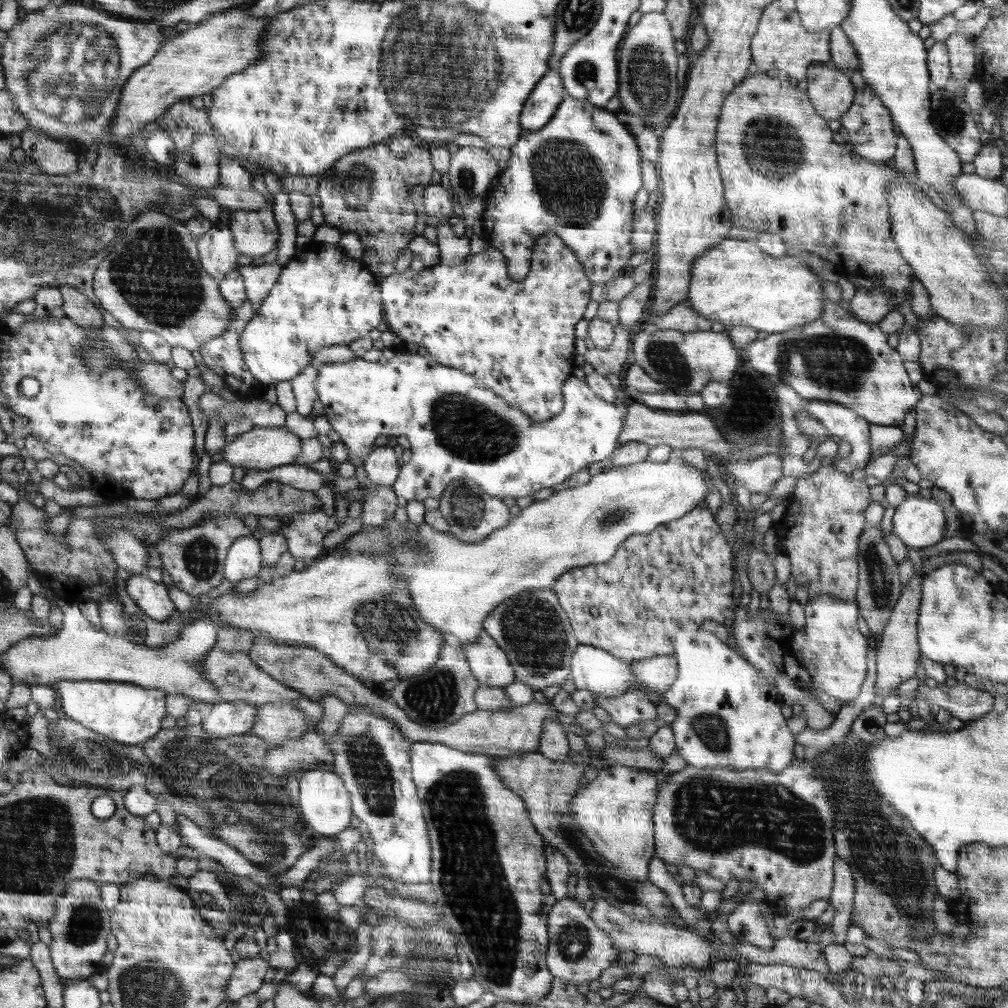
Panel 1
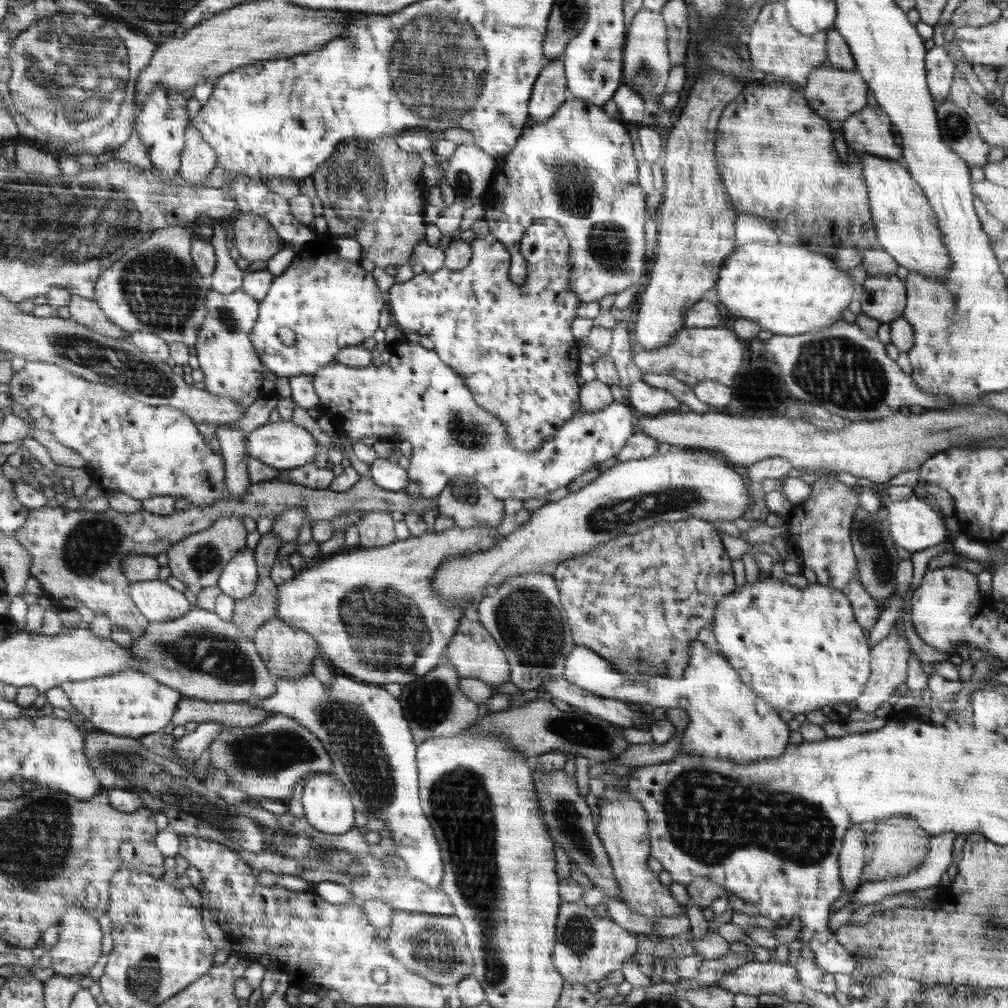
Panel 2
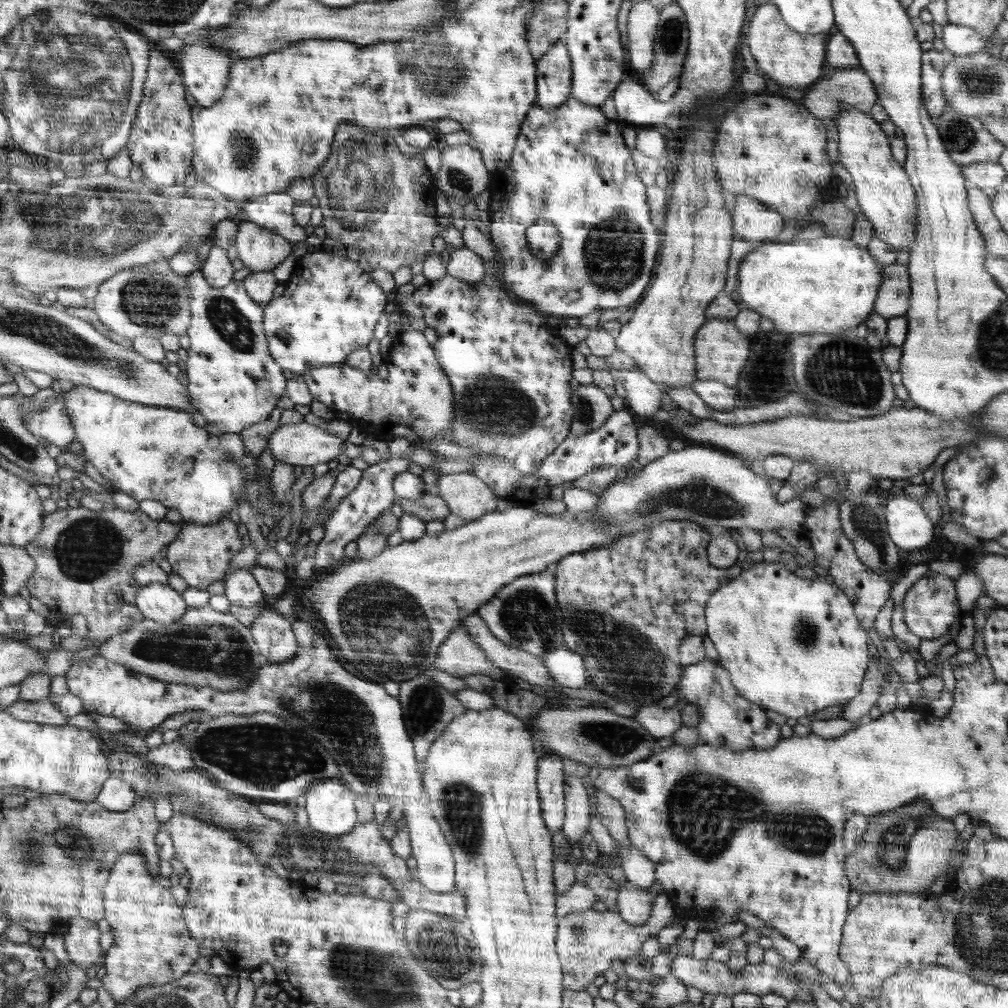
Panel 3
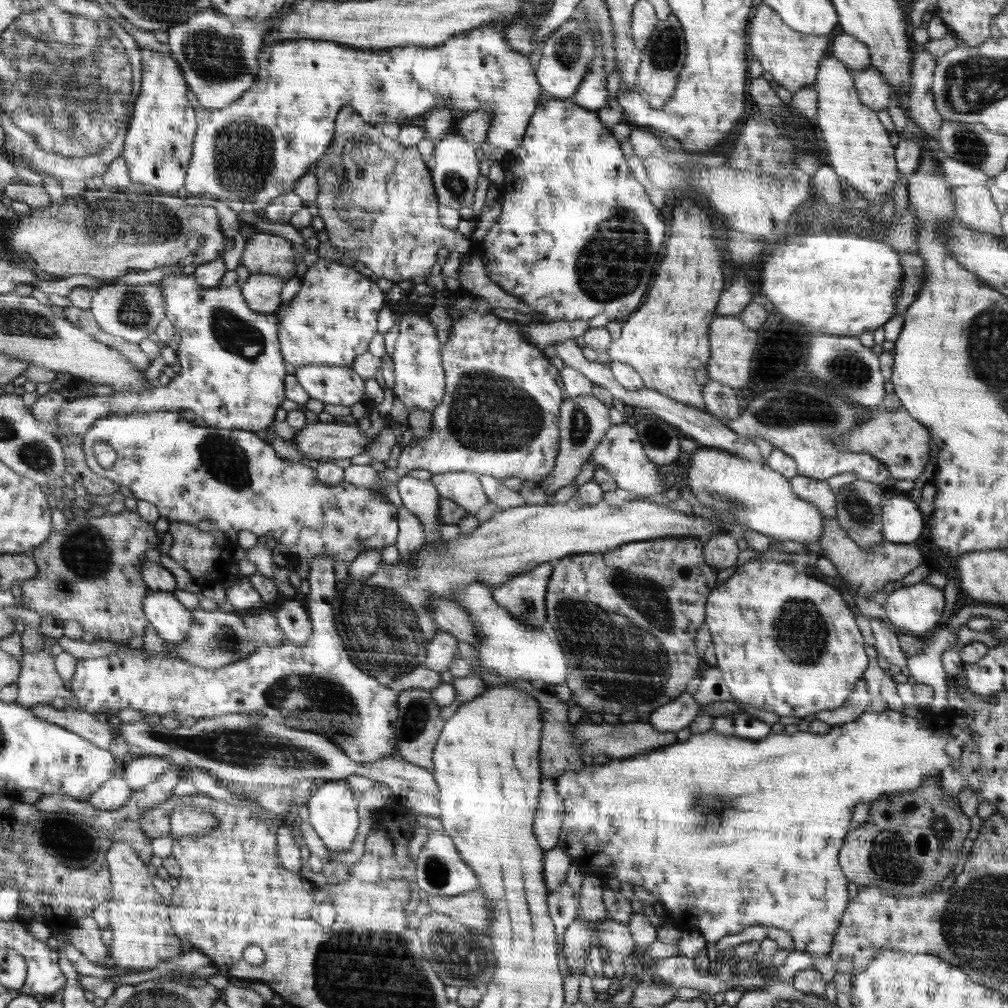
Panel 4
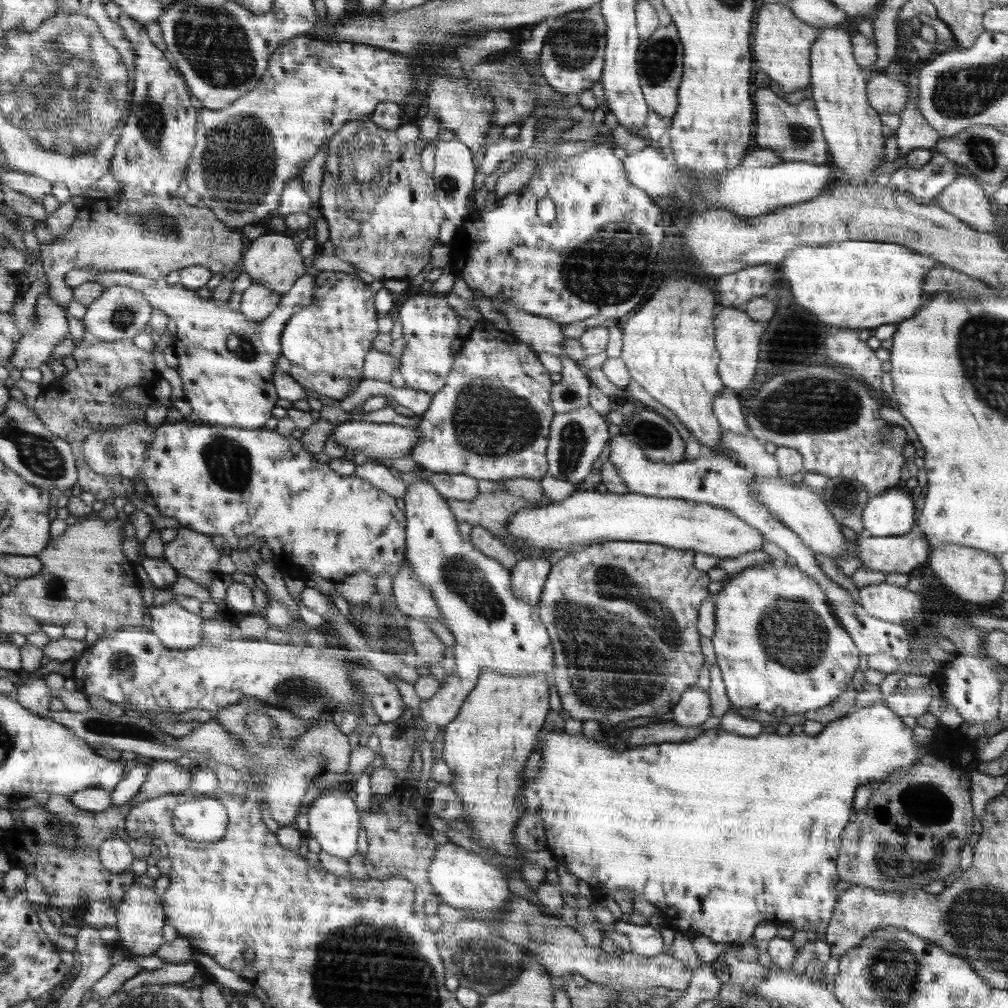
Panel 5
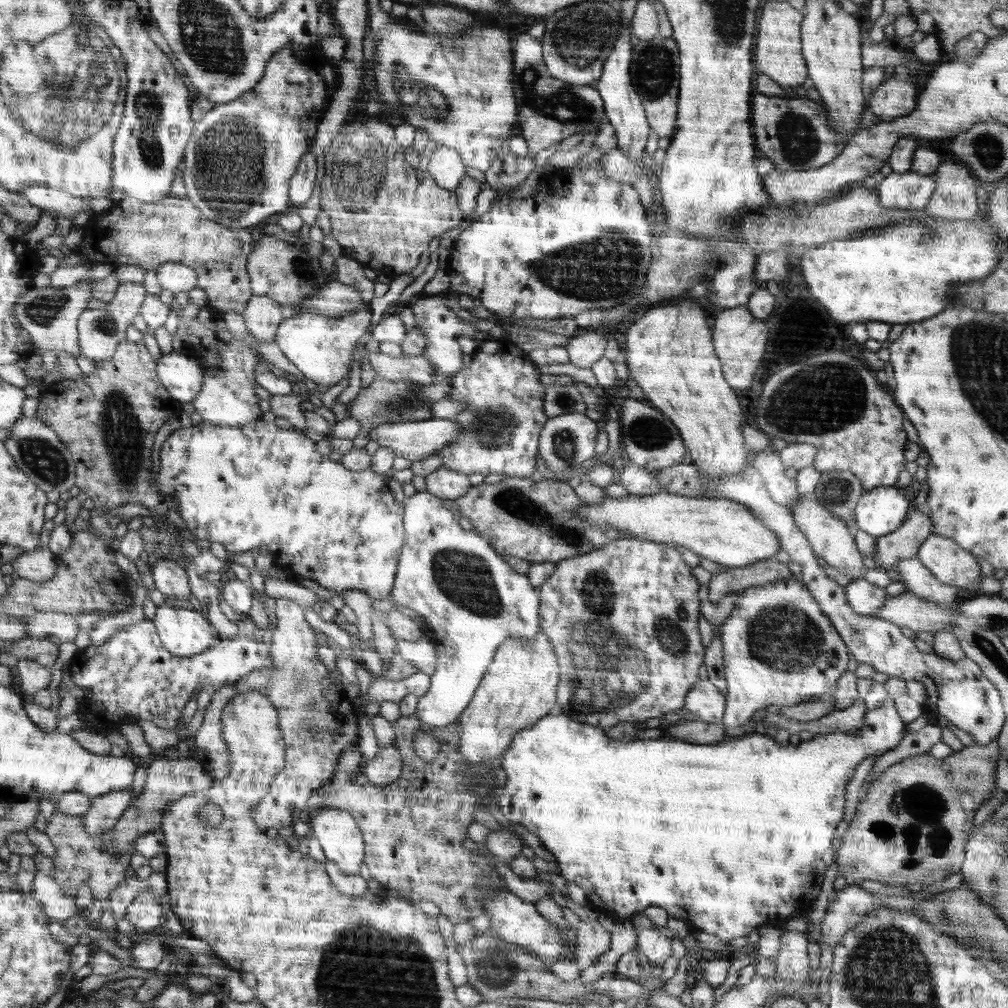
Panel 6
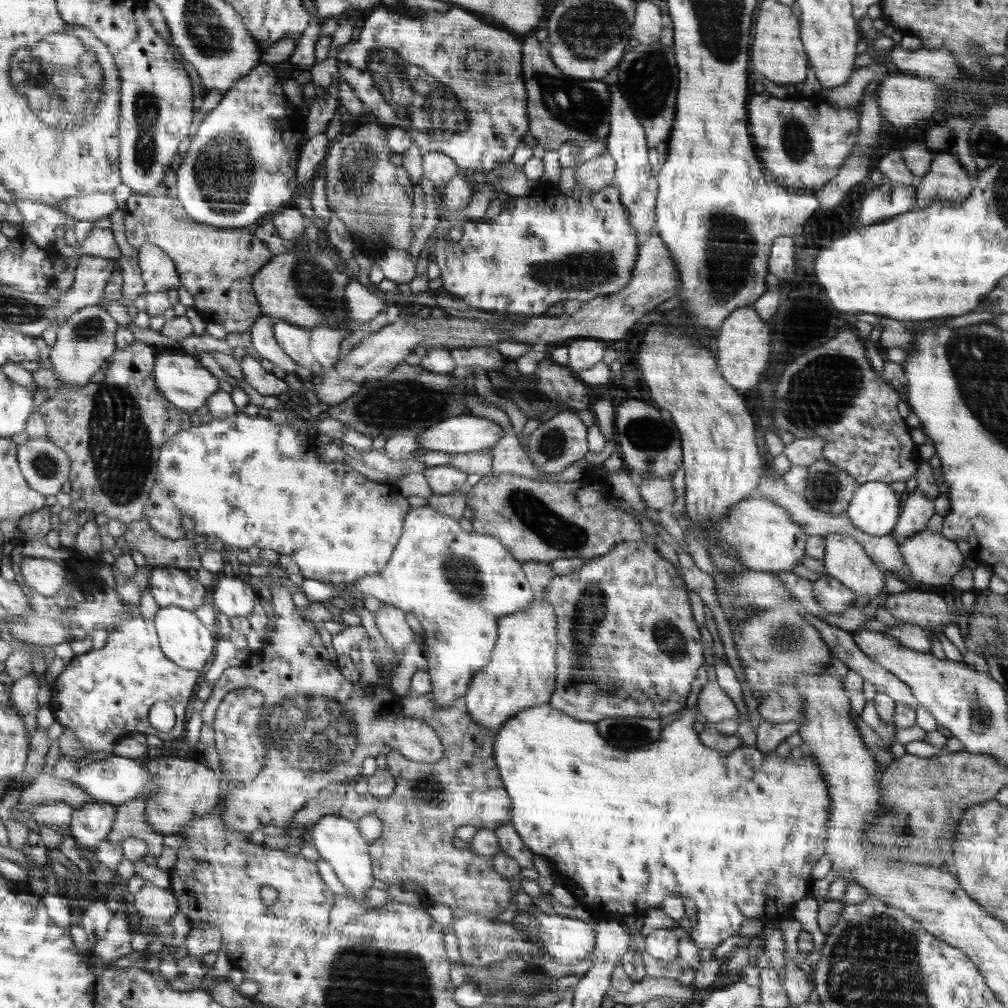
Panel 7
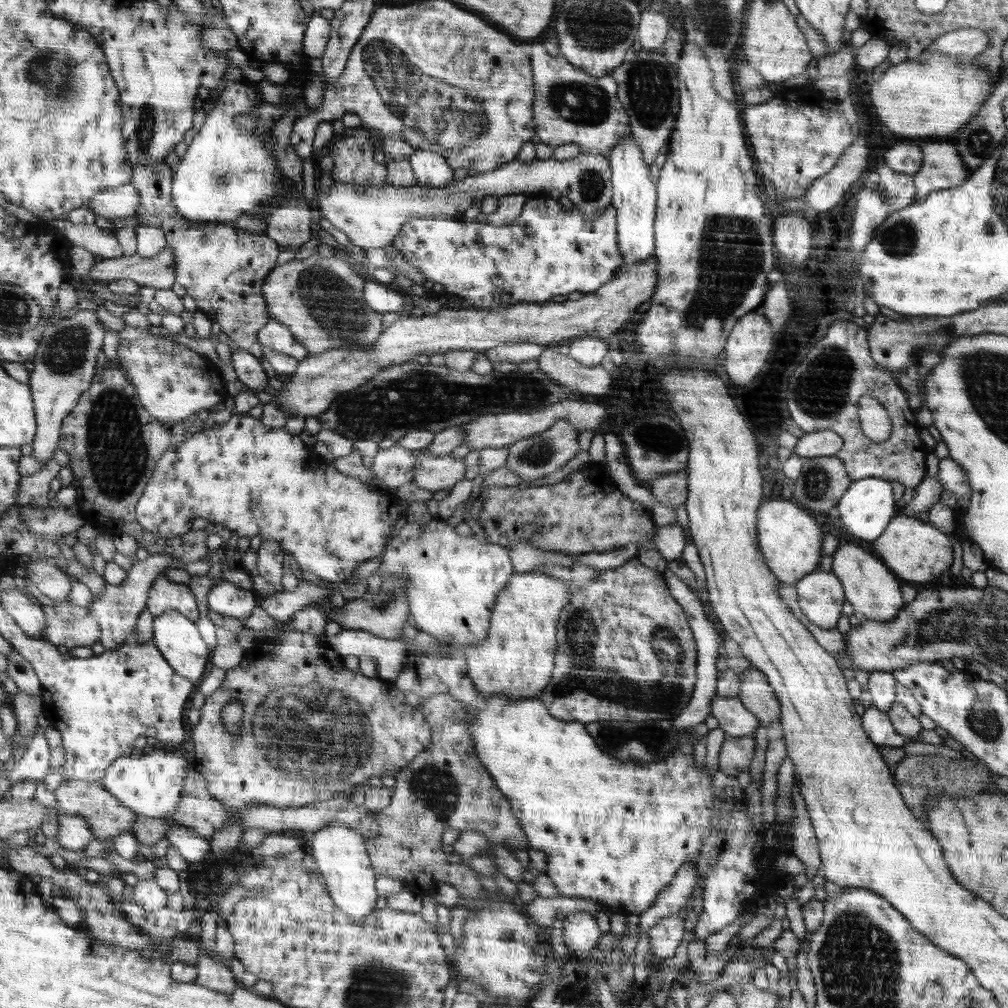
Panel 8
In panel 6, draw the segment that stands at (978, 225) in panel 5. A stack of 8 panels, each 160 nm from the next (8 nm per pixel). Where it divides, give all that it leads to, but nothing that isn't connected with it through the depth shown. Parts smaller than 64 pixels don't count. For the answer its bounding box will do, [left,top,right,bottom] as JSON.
[924,156,979,221]

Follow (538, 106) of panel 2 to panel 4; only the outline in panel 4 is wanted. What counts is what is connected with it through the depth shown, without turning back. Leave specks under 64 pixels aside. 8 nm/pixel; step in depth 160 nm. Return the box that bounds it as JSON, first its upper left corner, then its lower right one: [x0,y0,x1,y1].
[536,18,595,99]

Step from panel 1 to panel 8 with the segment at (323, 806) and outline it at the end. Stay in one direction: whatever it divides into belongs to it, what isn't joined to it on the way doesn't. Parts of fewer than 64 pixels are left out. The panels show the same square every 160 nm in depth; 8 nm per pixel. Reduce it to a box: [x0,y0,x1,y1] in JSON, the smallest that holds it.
[307,823,379,920]

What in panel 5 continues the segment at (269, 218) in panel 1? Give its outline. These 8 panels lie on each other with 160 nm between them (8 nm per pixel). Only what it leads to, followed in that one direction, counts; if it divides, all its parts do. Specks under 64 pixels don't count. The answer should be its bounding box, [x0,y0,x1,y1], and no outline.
[244,232,306,295]

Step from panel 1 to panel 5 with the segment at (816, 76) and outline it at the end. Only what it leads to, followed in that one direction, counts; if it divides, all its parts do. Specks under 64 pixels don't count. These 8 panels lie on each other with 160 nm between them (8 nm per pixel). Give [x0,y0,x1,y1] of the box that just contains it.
[868,73,908,114]

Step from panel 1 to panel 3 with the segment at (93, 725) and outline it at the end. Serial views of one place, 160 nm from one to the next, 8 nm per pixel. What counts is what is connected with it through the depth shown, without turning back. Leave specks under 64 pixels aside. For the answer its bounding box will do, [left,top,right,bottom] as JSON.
[66,631,455,892]

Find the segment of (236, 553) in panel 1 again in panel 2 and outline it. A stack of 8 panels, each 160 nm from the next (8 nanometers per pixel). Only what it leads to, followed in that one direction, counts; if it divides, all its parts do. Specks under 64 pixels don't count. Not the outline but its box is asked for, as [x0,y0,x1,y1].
[217,548,257,600]

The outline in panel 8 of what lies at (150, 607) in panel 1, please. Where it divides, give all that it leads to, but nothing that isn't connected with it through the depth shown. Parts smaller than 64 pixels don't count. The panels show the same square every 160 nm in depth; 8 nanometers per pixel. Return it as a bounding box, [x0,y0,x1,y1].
[153,609,210,682]

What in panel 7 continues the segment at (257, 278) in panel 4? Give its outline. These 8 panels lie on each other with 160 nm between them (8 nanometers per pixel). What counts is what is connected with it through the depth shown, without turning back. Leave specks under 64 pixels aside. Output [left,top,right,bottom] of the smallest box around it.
[250,312,301,373]

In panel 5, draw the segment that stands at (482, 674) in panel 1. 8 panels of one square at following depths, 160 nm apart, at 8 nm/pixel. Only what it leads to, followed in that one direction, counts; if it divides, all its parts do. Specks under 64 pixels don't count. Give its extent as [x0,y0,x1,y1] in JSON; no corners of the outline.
[407,617,444,663]

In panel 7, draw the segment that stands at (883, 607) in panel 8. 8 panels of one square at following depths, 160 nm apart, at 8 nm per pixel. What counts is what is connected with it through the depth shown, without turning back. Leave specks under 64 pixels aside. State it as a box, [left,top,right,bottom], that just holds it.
[824,534,884,604]

